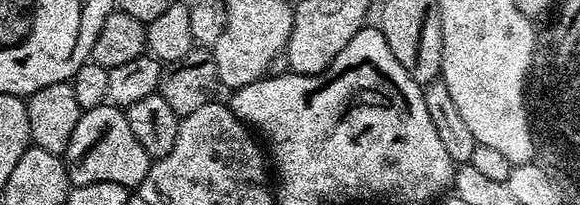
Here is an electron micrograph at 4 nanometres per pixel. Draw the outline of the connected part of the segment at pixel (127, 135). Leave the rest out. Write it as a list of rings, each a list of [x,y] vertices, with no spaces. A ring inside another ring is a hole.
[[[109,103],[83,112],[82,118],[76,123],[76,131],[72,131],[64,160],[70,172],[71,186],[74,187],[92,183],[141,186],[152,164],[148,151],[144,151],[136,135],[132,135],[132,127],[128,127],[125,112],[119,106]]]

